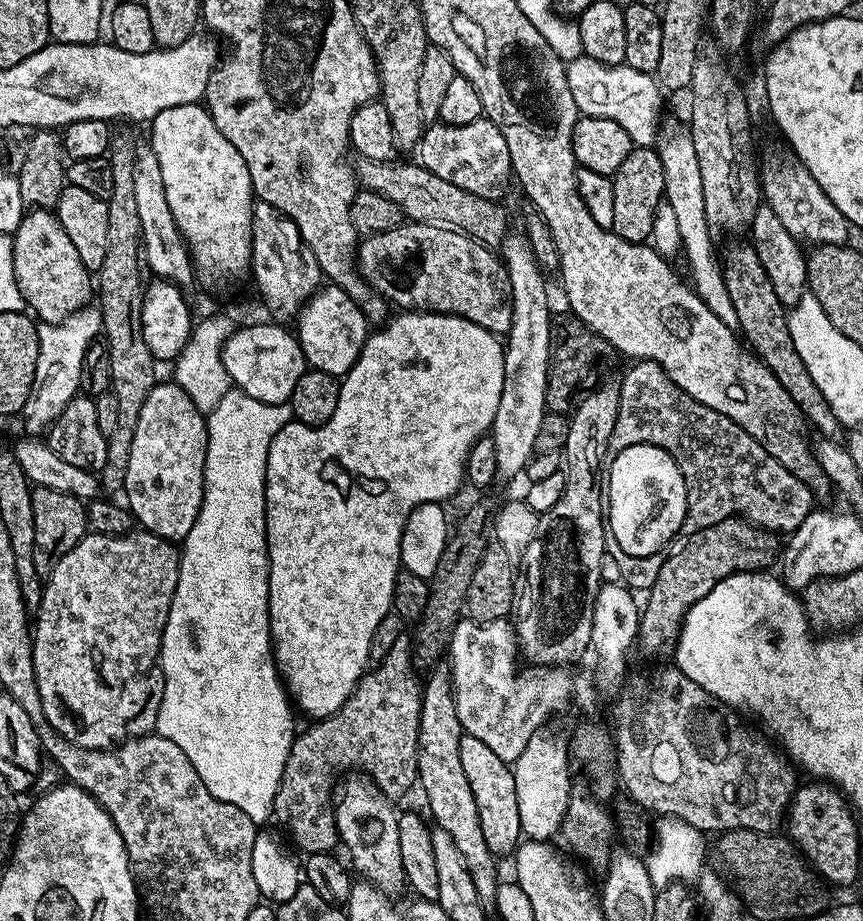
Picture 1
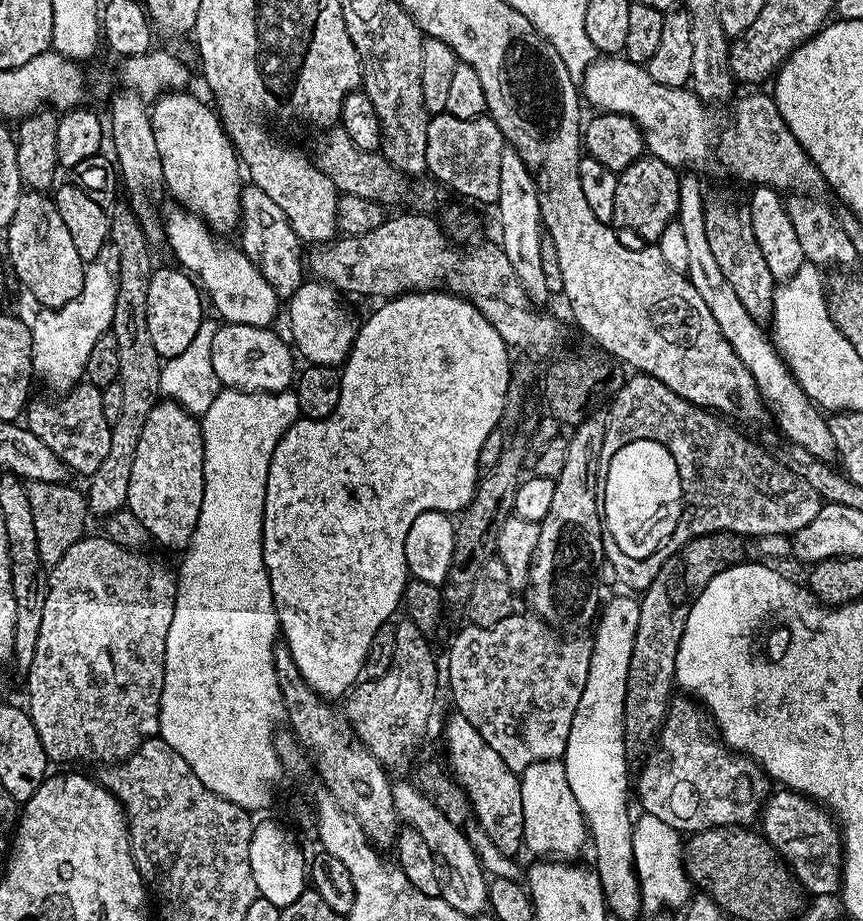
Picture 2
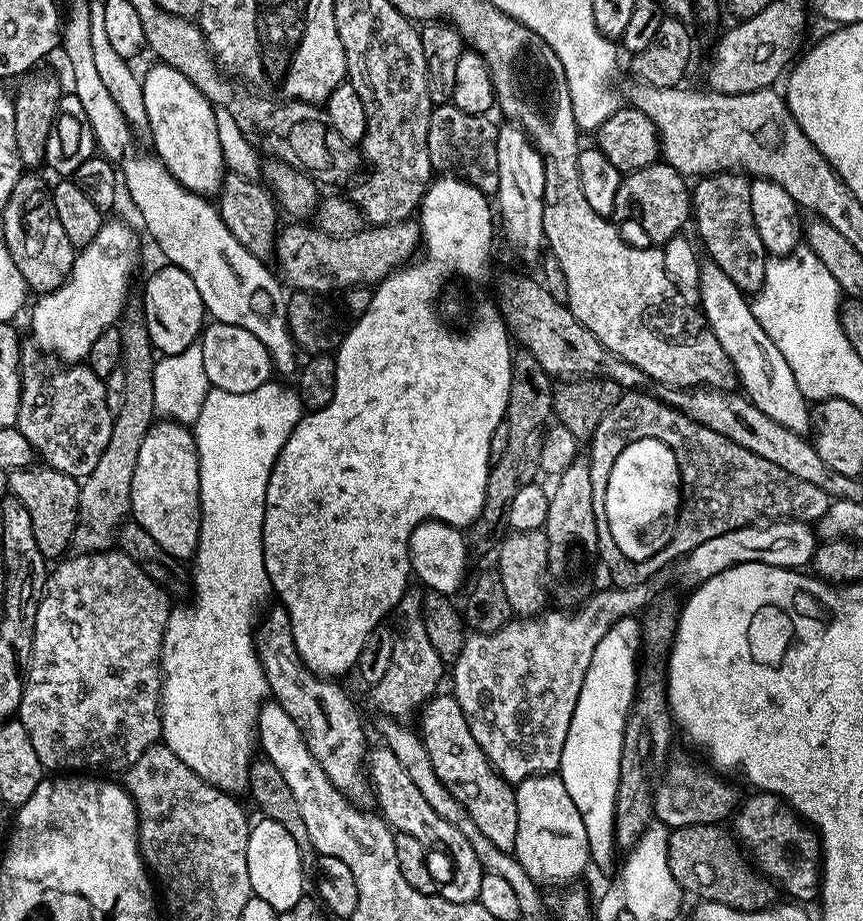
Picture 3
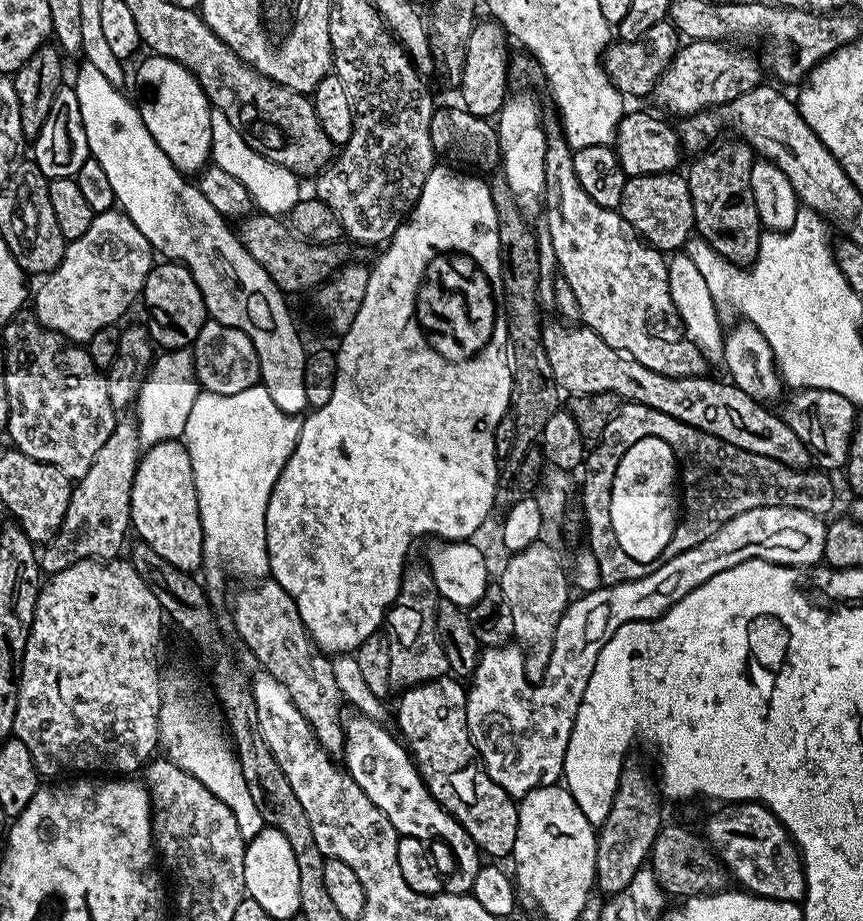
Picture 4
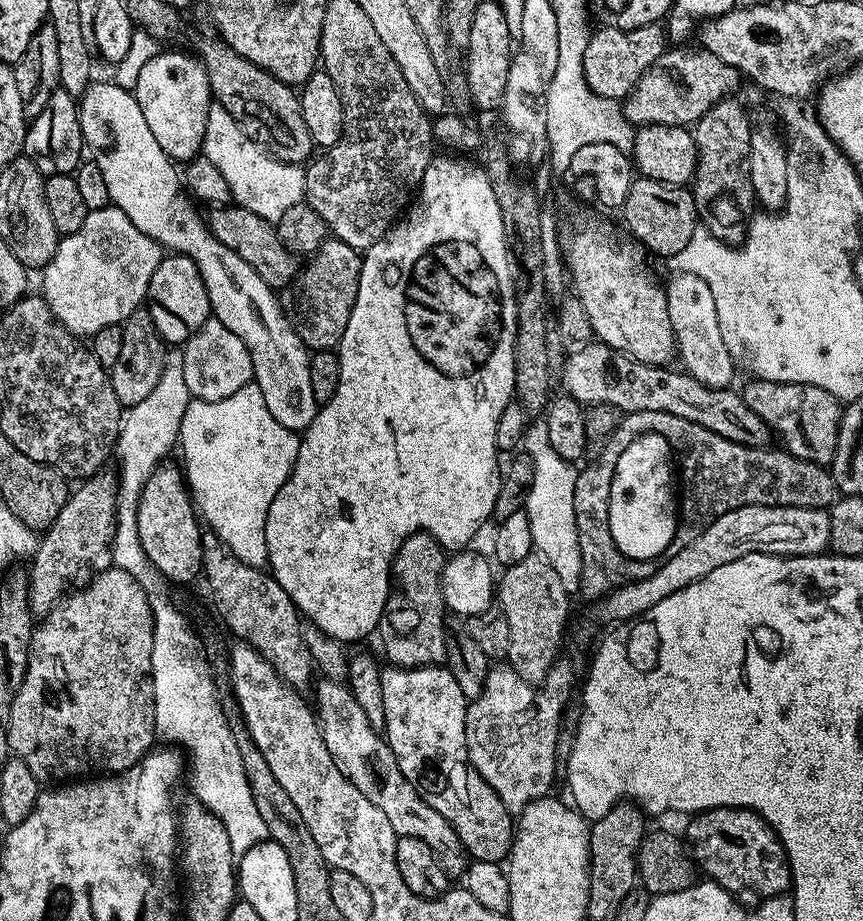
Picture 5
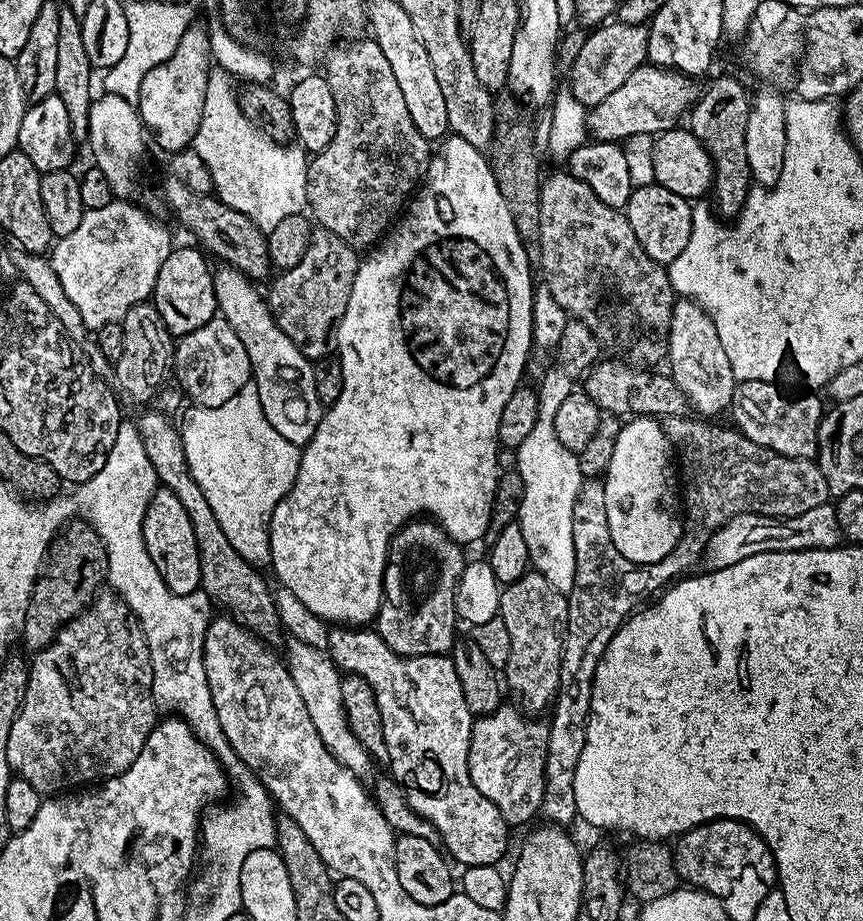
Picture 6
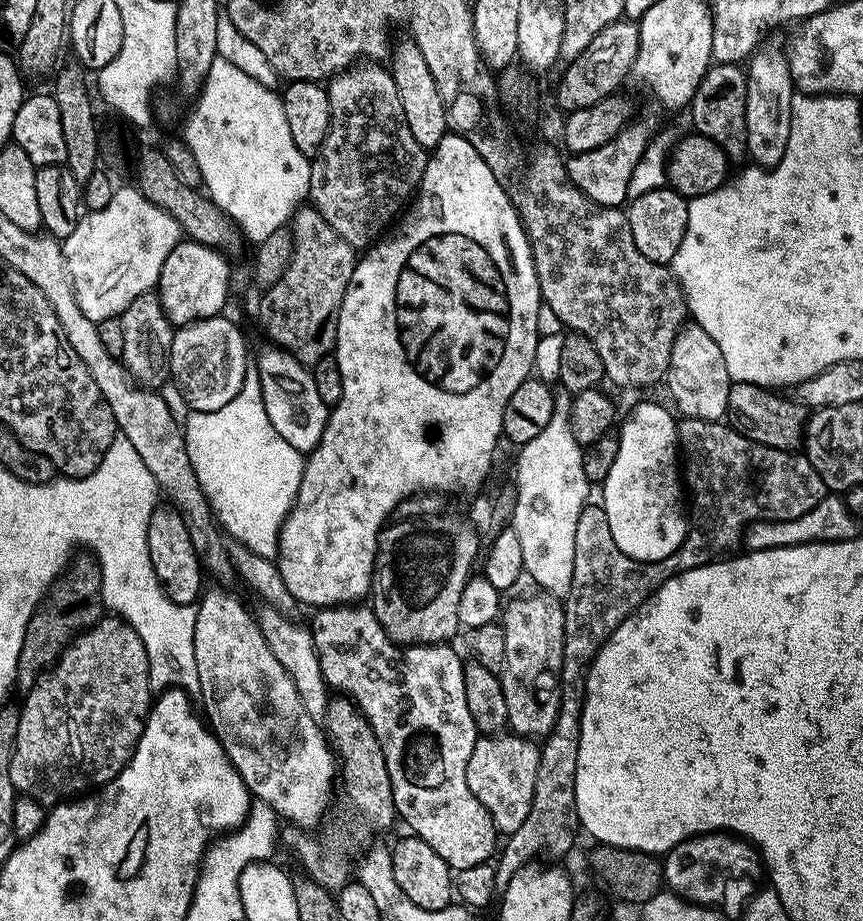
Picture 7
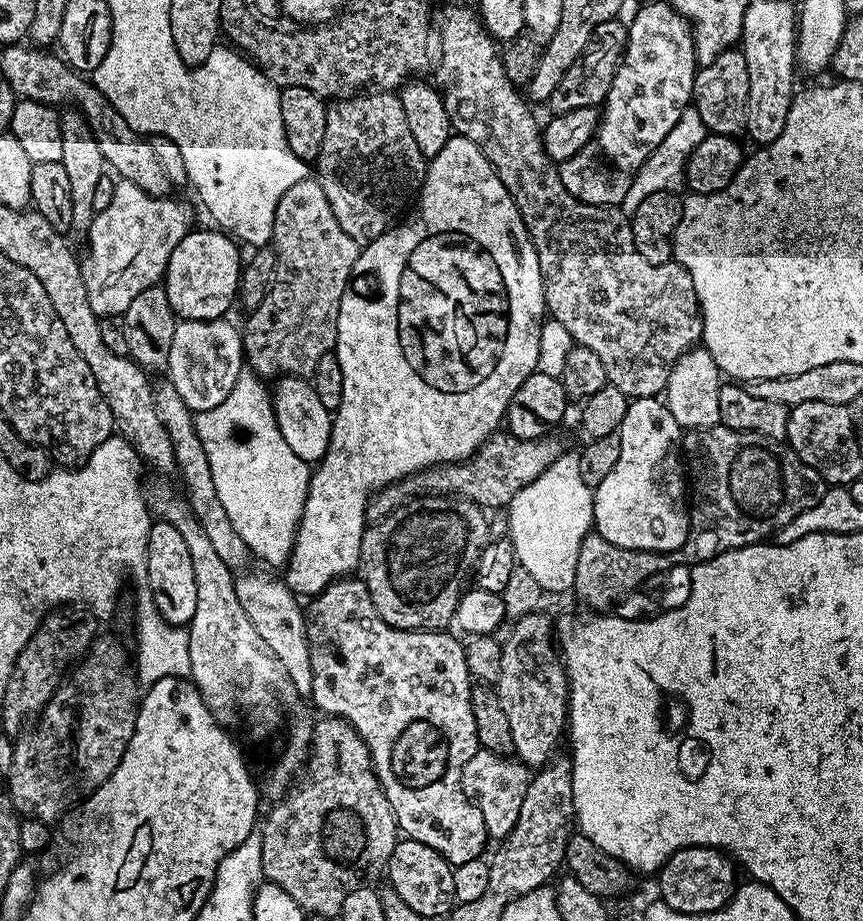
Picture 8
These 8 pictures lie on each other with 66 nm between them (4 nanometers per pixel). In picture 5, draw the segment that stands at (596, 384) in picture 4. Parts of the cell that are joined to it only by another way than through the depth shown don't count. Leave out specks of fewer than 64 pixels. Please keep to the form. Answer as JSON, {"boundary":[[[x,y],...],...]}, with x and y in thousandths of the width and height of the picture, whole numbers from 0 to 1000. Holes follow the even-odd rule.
{"boundary":[[[687,371],[677,380],[671,380],[670,383],[657,388],[651,407],[652,425],[678,441],[701,439],[711,441],[721,450],[739,445],[767,445],[772,450],[795,454],[795,458],[818,463],[818,467],[827,467],[827,471],[837,471],[837,476],[846,476],[846,480],[855,480],[870,486],[884,486],[893,479],[890,477],[896,477],[895,466],[888,463],[888,458],[883,458],[883,454],[878,454],[878,450],[874,450],[874,445],[869,445],[869,441],[864,441],[862,431],[856,425],[848,426],[847,420],[820,421],[793,402],[778,404],[776,401],[778,398],[764,395],[745,395],[733,387],[727,387],[724,382],[711,380],[706,374]]]}

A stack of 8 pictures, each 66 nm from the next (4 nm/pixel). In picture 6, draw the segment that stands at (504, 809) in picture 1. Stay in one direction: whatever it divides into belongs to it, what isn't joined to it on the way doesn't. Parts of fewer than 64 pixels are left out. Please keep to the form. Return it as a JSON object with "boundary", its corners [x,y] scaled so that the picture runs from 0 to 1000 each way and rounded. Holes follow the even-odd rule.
{"boundary":[[[389,680],[381,685],[380,691],[379,707],[386,721],[395,731],[418,734],[429,749],[433,749],[450,815],[447,830],[454,833],[453,846],[467,856],[474,875],[501,896],[504,907],[510,907],[509,915],[513,924],[525,935],[528,933],[533,940],[548,942],[564,938],[578,939],[589,921],[591,897],[582,884],[577,884],[577,875],[572,875],[568,866],[560,864],[547,852],[542,839],[542,815],[549,779],[540,767],[540,758],[535,758],[535,740],[531,740],[526,719],[518,711],[460,712],[452,701],[447,701],[447,697],[443,697],[440,689],[426,680]]]}

